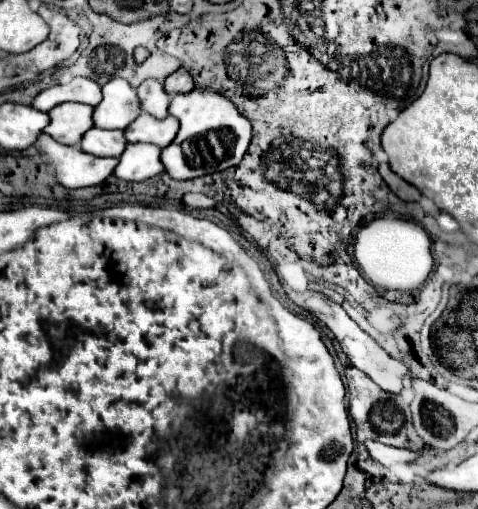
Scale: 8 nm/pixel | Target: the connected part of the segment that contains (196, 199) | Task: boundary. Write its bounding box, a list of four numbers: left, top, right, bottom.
[182,193,216,209]

